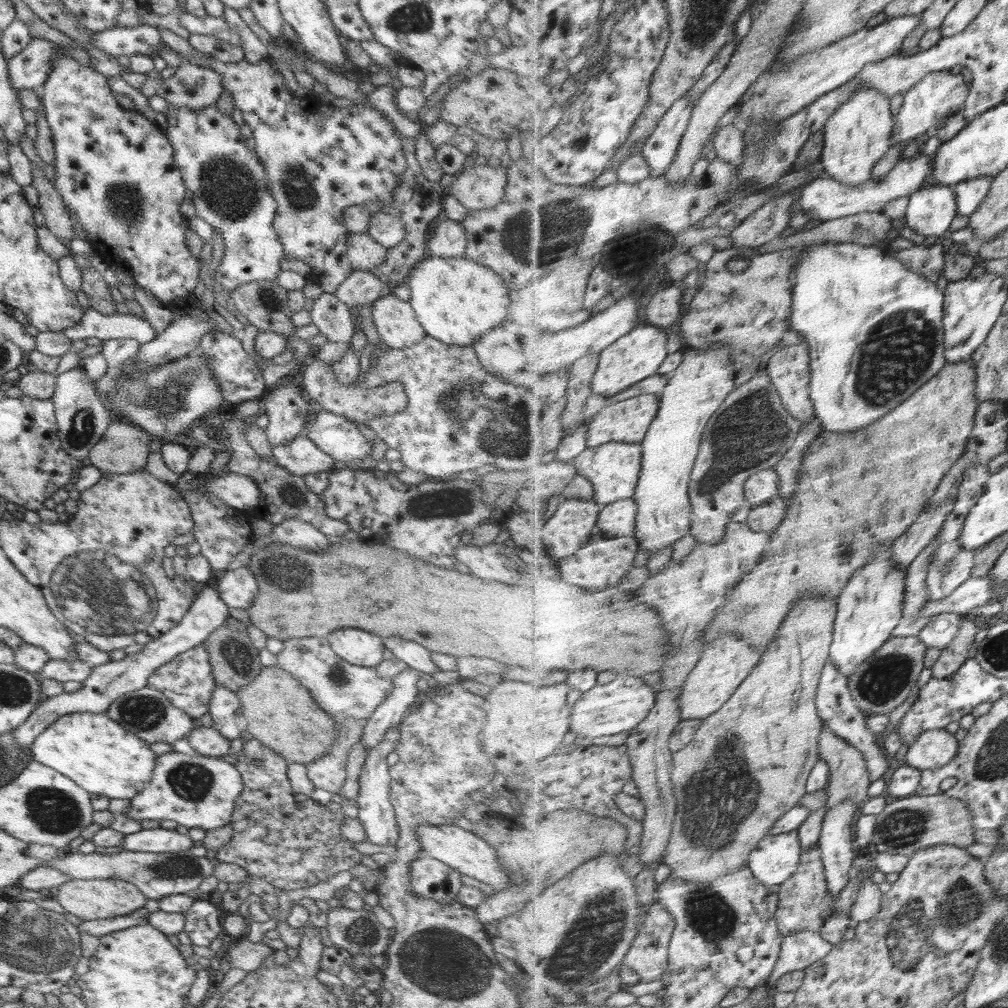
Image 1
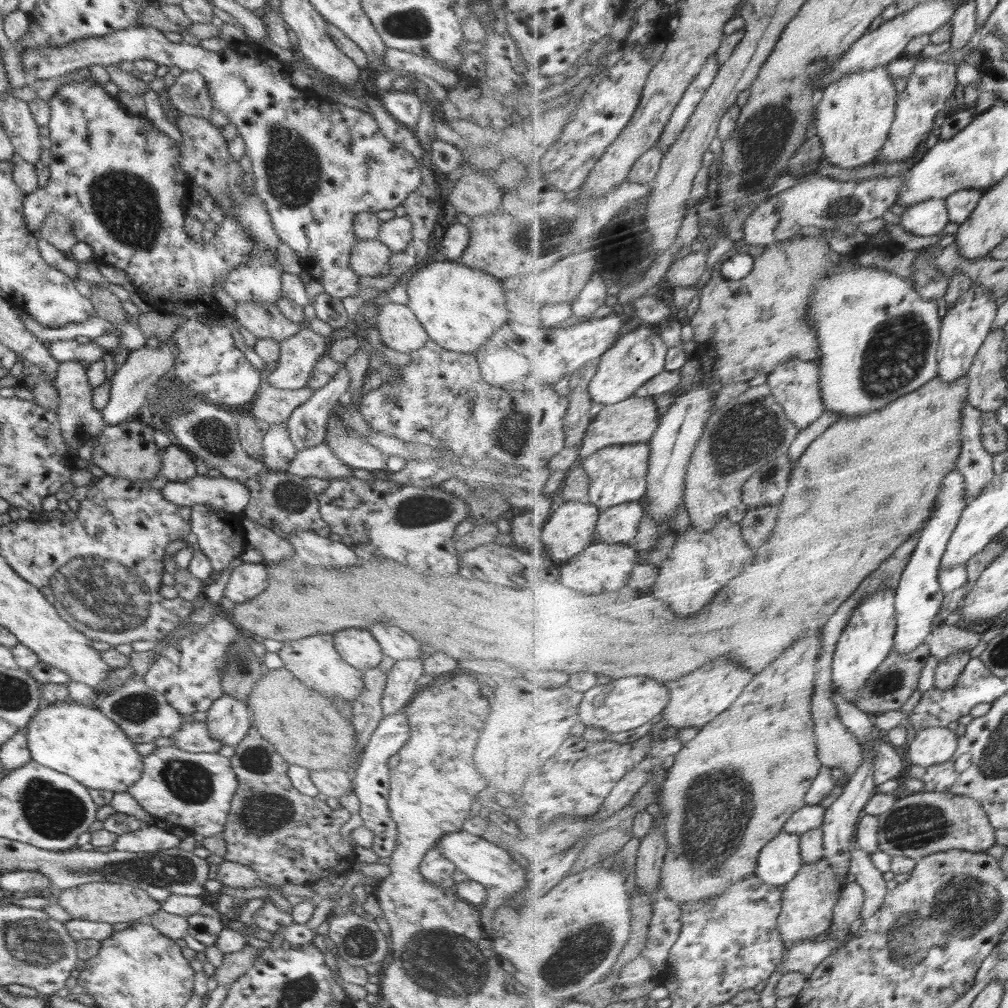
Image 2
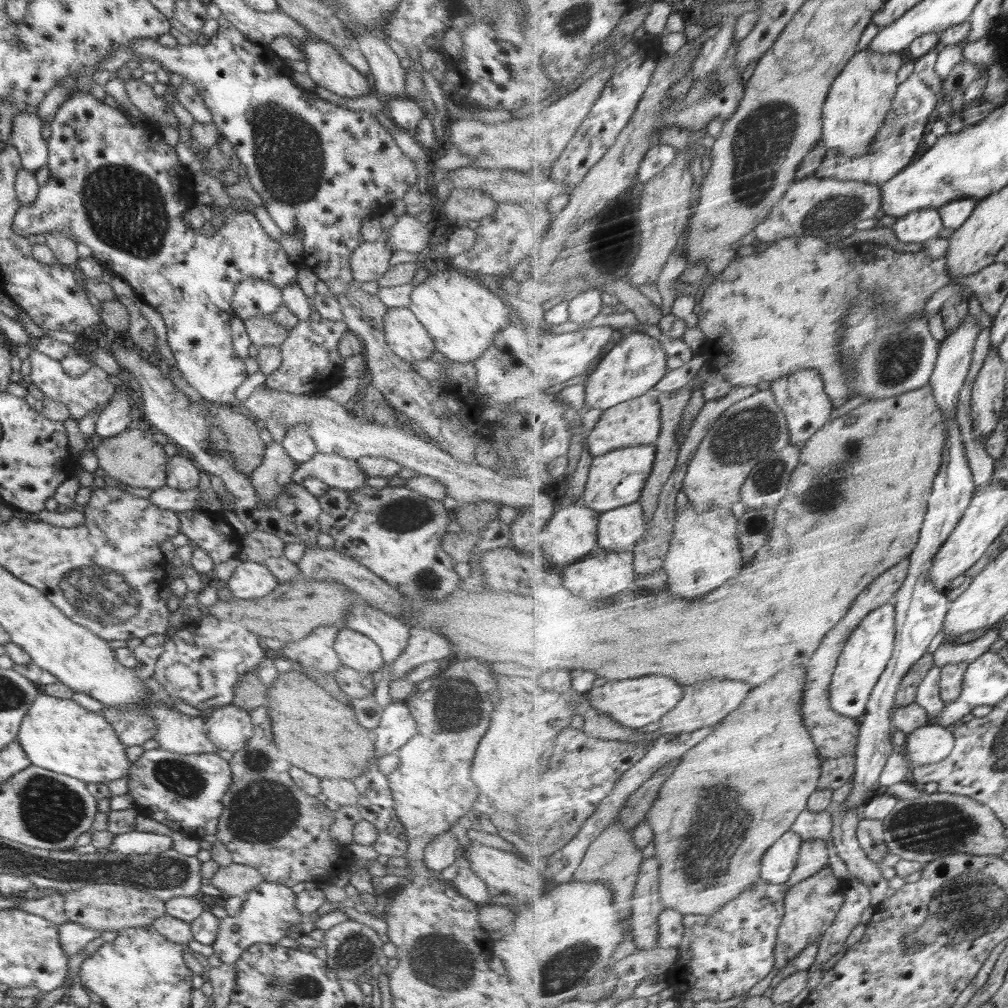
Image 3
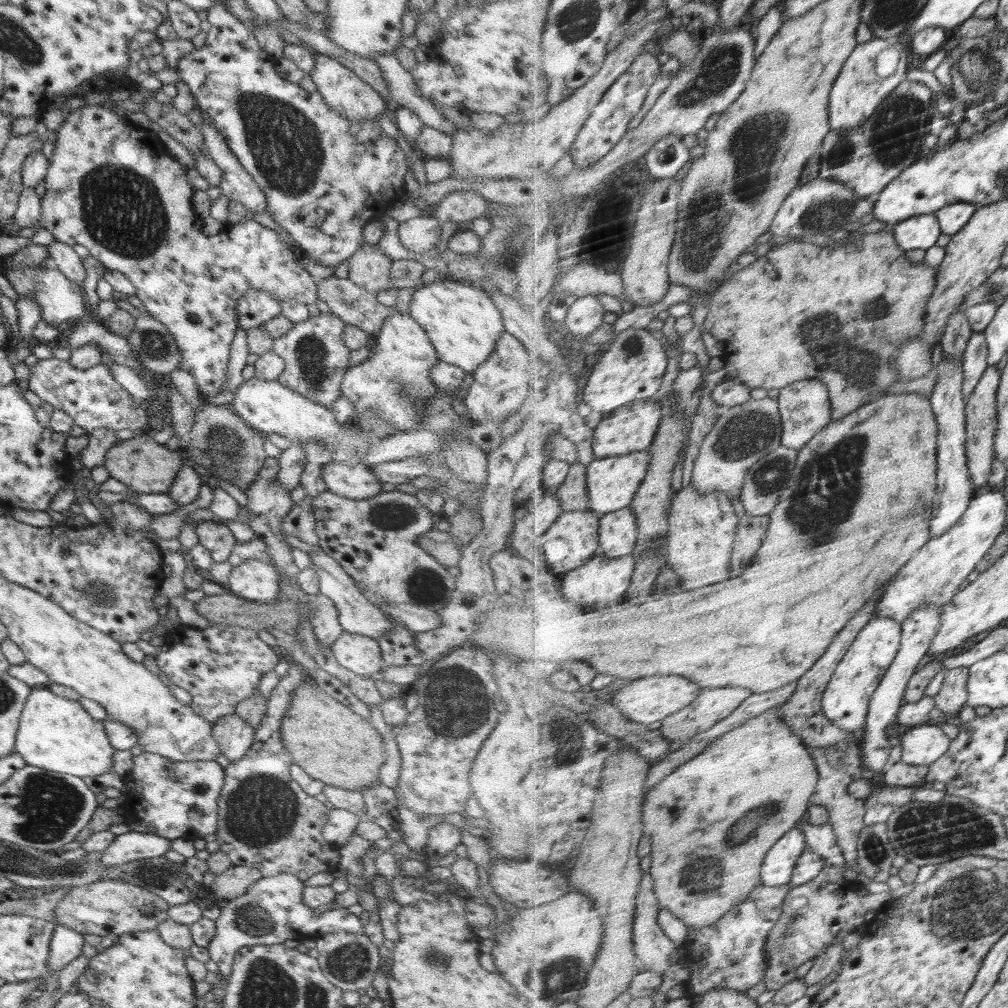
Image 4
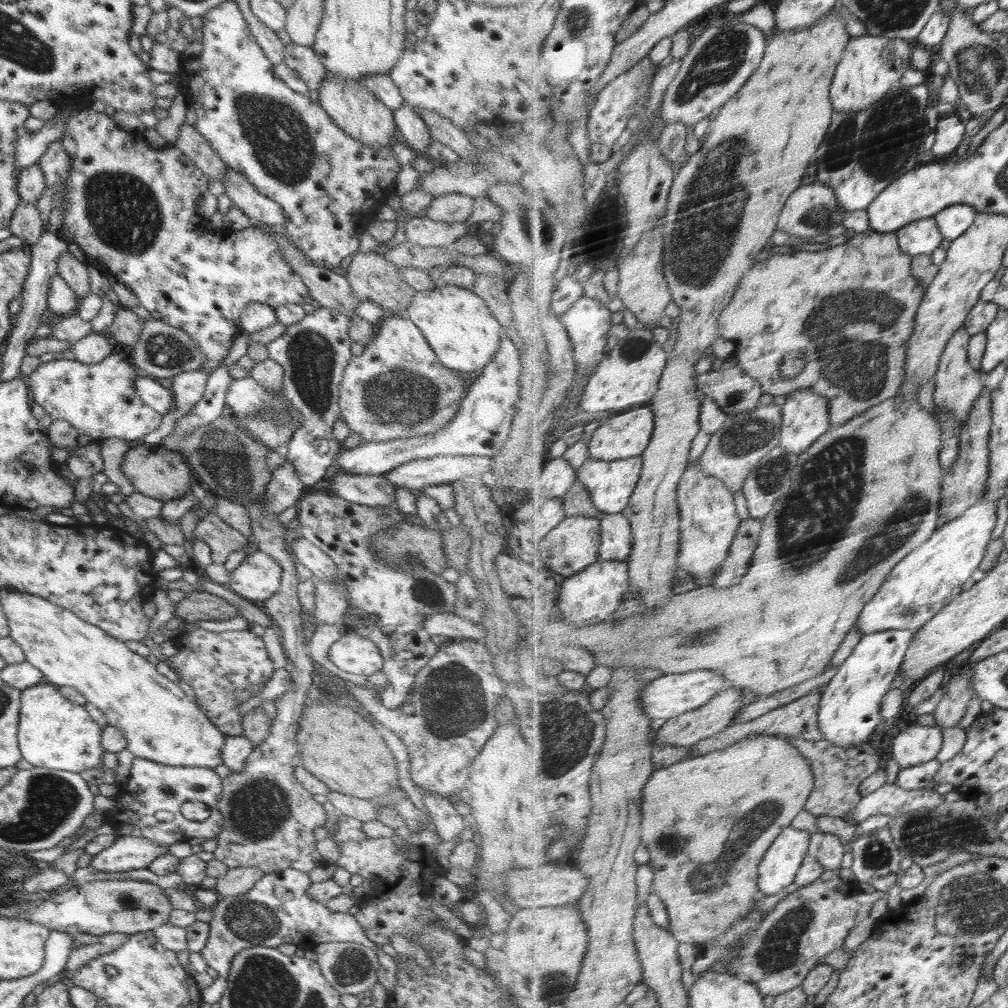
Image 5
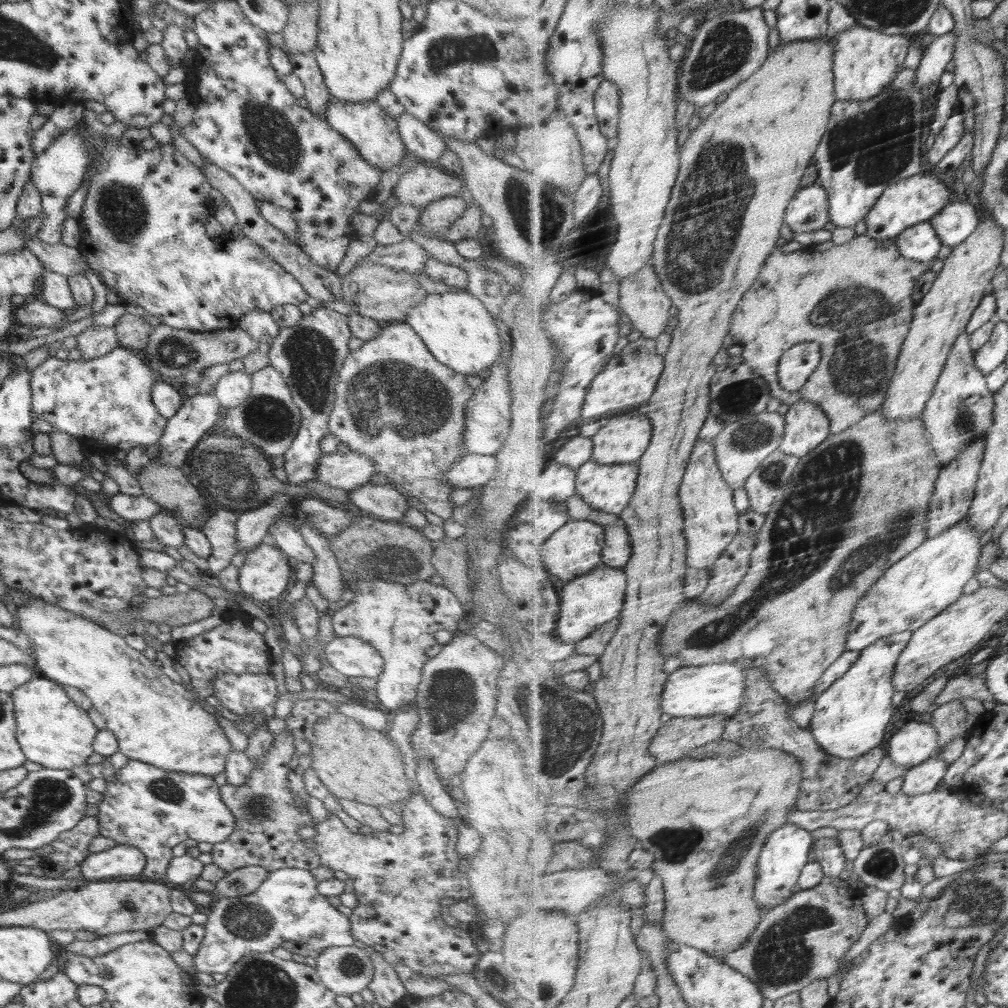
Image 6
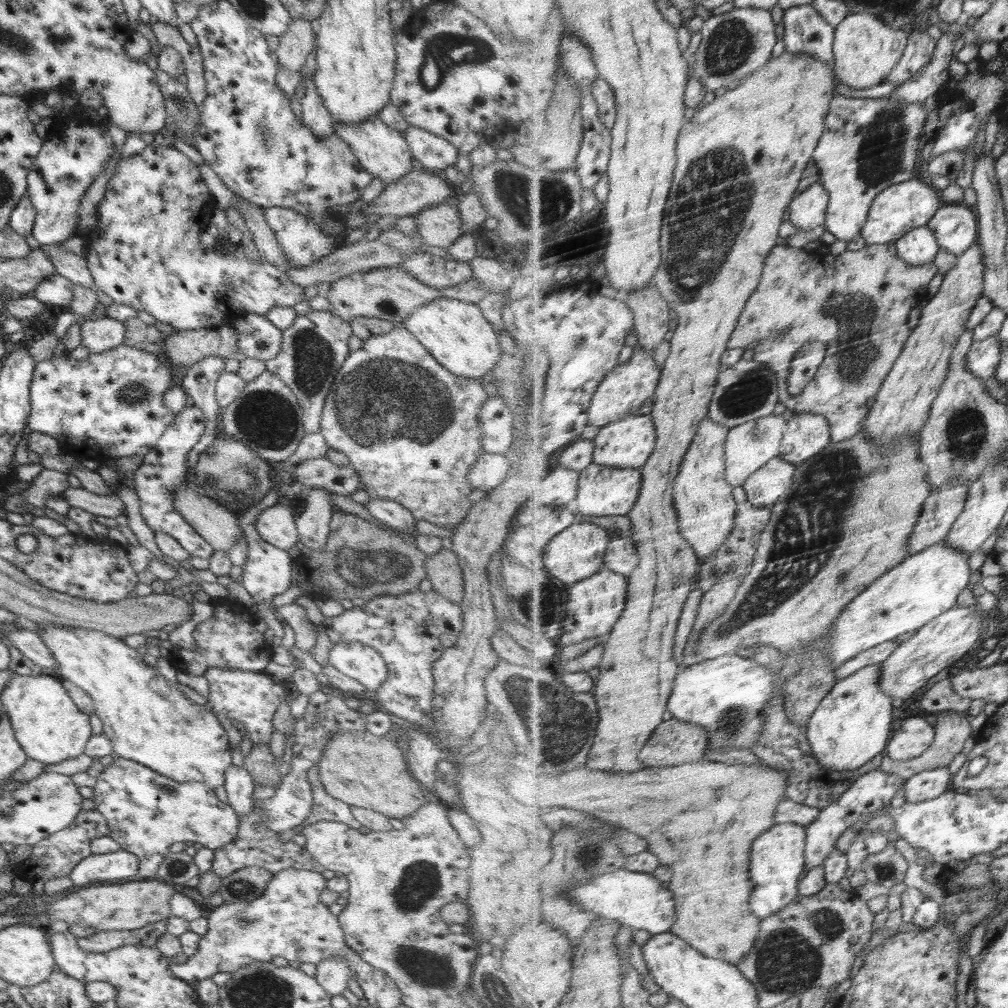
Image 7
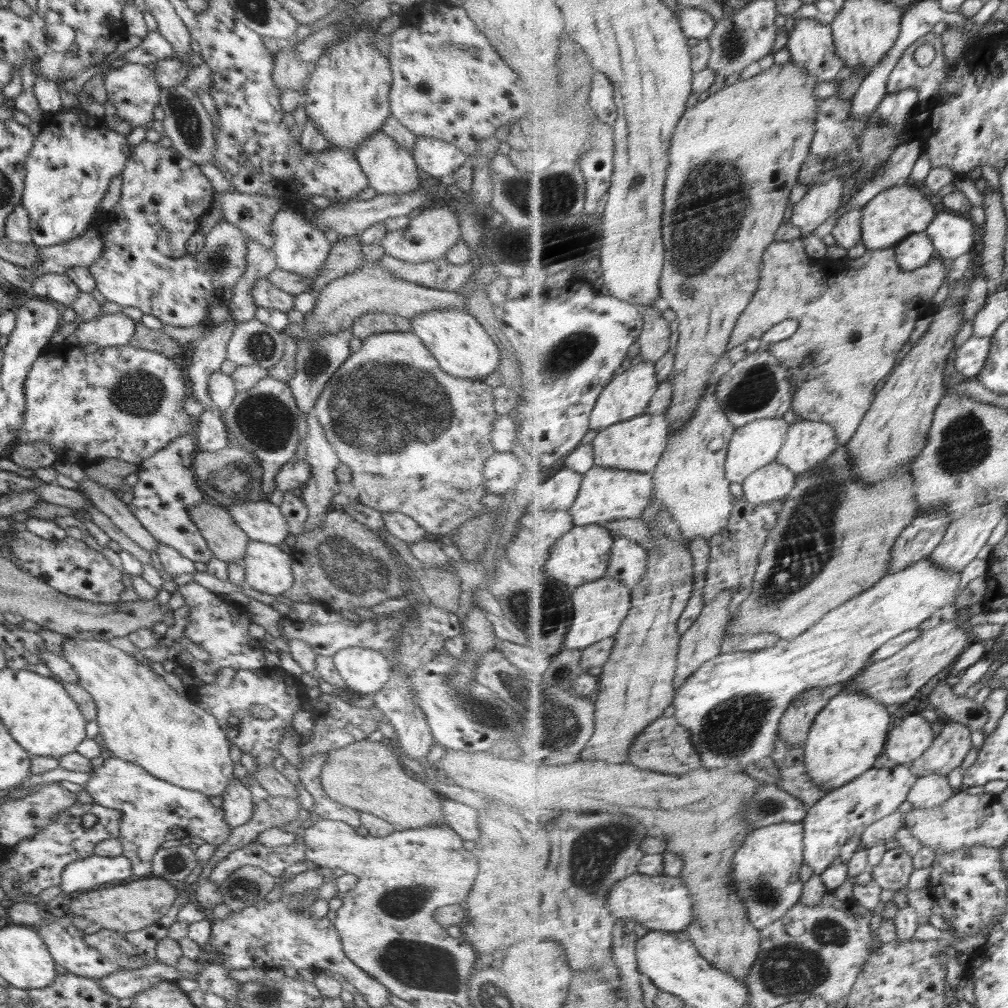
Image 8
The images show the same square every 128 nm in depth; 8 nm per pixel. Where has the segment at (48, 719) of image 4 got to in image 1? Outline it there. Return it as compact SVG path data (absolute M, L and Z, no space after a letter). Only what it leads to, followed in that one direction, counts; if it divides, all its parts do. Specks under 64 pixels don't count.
M74 712L60 716L34 738L32 758L72 779L89 794L131 799L152 779L156 754L149 745L106 713Z

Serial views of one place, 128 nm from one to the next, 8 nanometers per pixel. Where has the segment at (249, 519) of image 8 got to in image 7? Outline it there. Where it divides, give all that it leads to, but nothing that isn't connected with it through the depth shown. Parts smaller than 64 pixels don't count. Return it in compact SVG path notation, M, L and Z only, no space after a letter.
M276 503L262 510L253 523L258 535L276 548L288 551L299 544L295 516L289 506Z

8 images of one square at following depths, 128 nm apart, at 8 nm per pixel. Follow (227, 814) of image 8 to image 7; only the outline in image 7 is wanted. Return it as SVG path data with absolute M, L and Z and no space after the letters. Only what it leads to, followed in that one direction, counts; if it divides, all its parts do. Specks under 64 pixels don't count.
M232 764L225 772L224 790L228 797L227 804L238 818L247 816L255 808L254 783L252 776L243 766Z

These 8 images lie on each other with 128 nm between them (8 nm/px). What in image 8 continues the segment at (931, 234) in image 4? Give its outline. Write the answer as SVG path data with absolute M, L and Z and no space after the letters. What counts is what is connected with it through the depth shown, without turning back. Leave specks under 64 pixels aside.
M927 232L912 234L895 247L897 260L904 270L918 270L930 264L936 252L934 240Z

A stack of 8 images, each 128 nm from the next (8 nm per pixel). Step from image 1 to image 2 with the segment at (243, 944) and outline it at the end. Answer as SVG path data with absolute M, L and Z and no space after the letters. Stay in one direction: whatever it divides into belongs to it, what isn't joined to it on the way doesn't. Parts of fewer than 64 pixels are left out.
M246 944L242 950L225 954L223 963L214 971L218 986L230 986L238 977L246 974L252 968L259 956L260 948Z

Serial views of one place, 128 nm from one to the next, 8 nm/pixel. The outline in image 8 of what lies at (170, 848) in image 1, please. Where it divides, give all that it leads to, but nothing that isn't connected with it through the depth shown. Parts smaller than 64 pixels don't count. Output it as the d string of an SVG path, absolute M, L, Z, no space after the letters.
M96 854L76 859L64 867L61 874L62 893L83 893L95 890L100 884L126 880L133 875L132 864L123 854L114 858Z

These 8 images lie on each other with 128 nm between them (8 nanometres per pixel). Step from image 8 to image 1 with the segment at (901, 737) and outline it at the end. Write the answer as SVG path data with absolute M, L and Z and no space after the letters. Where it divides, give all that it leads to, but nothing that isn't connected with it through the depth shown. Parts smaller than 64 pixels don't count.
M947 729L928 731L910 746L907 764L922 770L946 766L959 756L960 741Z

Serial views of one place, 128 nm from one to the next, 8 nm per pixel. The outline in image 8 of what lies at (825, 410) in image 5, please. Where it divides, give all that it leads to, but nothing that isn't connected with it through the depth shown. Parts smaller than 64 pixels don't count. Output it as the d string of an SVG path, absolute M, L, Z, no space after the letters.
M803 419L791 425L778 462L797 475L816 469L841 447L839 431L828 422Z

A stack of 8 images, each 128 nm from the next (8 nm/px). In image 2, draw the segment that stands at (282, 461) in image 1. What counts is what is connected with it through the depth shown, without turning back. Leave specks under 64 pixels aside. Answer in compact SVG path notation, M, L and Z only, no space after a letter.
M326 443L296 451L292 462L288 462L287 472L293 476L316 477L322 480L340 480L353 476L352 467L336 456L336 453Z

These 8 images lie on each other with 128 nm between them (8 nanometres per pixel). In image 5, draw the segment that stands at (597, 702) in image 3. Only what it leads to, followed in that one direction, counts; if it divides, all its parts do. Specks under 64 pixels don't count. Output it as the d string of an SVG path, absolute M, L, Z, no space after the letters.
M696 670L688 674L668 674L650 682L644 688L643 705L646 713L653 719L672 719L706 706L712 698L728 689L728 681L722 672Z

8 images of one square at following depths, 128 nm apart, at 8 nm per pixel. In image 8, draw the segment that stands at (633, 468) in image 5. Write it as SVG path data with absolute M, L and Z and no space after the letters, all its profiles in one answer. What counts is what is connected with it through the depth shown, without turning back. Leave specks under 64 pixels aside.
M596 466L584 475L579 497L570 510L574 515L575 525L589 526L624 518L640 518L652 504L655 488L655 477L652 472Z

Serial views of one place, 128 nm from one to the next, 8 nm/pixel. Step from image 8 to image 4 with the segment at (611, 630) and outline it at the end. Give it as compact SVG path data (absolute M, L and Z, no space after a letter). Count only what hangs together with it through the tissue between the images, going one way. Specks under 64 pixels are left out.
M598 554L588 565L563 576L564 586L561 593L568 598L569 602L576 602L588 610L592 608L604 610L604 608L618 606L622 604L624 596L631 589L637 566L638 562L634 554L623 558L607 558L605 555Z

